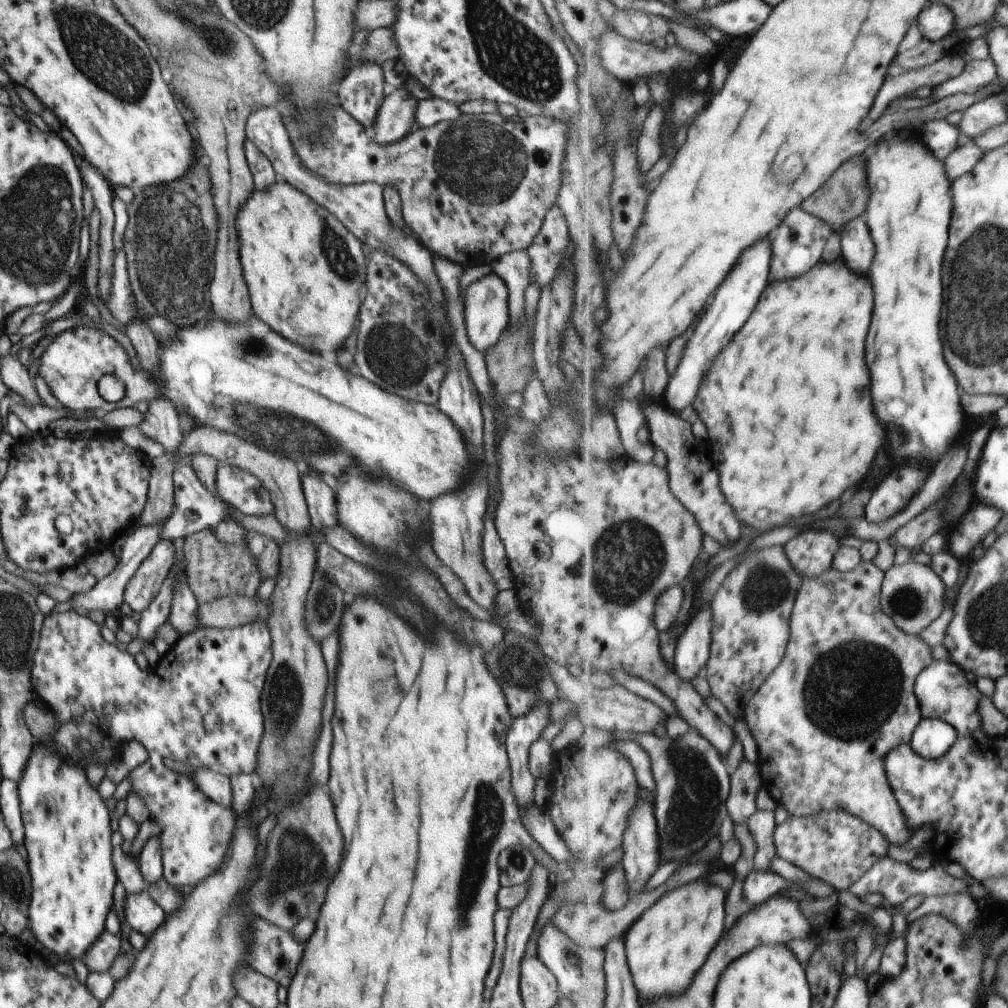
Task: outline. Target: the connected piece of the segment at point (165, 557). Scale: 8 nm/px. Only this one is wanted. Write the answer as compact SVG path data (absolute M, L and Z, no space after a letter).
M159 539L147 558L137 567L122 592L123 607L140 613L154 599L166 574L171 570L176 555L176 541Z

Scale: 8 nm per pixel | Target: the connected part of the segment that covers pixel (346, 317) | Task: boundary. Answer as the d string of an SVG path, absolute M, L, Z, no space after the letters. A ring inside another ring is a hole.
M275 180L267 188L249 193L236 212L234 227L239 244L239 264L247 284L254 316L275 330L281 338L307 350L331 352L343 346L353 330L359 308L359 286L365 280L365 256L361 242L325 208L311 202L295 187Z

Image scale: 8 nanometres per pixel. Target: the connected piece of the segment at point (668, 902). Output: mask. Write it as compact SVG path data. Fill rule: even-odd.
M699 878L667 892L627 932L627 960L641 1000L685 992L699 968L705 964L709 952L725 934L727 892L709 886L711 884L705 878Z

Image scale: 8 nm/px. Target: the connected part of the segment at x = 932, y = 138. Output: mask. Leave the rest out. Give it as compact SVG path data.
M947 120L927 122L921 132L923 132L923 138L927 140L927 144L931 144L931 148L935 148L935 152L939 152L941 160L945 160L959 146L961 130L957 126L951 126Z

